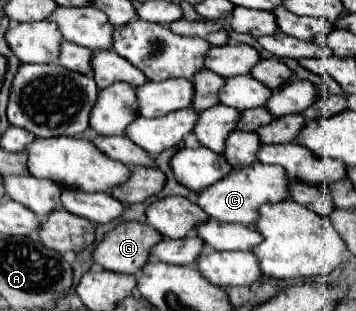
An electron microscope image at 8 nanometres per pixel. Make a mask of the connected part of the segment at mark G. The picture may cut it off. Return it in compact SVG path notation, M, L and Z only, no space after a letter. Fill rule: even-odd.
M124 222L94 248L94 260L106 270L136 274L150 260L150 248L160 240L162 236L148 224Z

